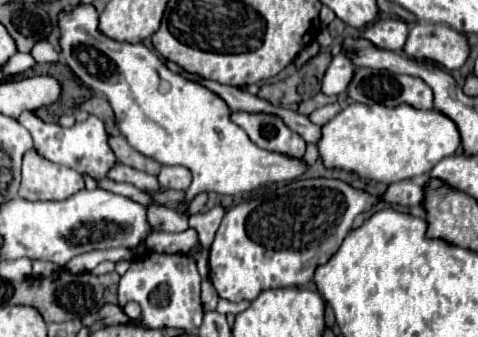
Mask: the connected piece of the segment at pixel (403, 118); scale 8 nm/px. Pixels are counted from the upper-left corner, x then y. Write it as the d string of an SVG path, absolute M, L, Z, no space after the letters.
M361 103L347 105L333 119L329 119L325 125L321 125L321 137L317 141L319 155L327 169L343 169L343 171L355 173L363 179L385 183L385 185L397 183L403 179L429 175L429 171L443 157L453 155L459 149L459 145L461 145L461 137L457 133L457 125L453 125L453 121L449 121L449 117L445 117L443 113L437 113L435 109L421 111L421 109L413 109L411 105L401 105L401 107L389 109L385 105L361 105Z

